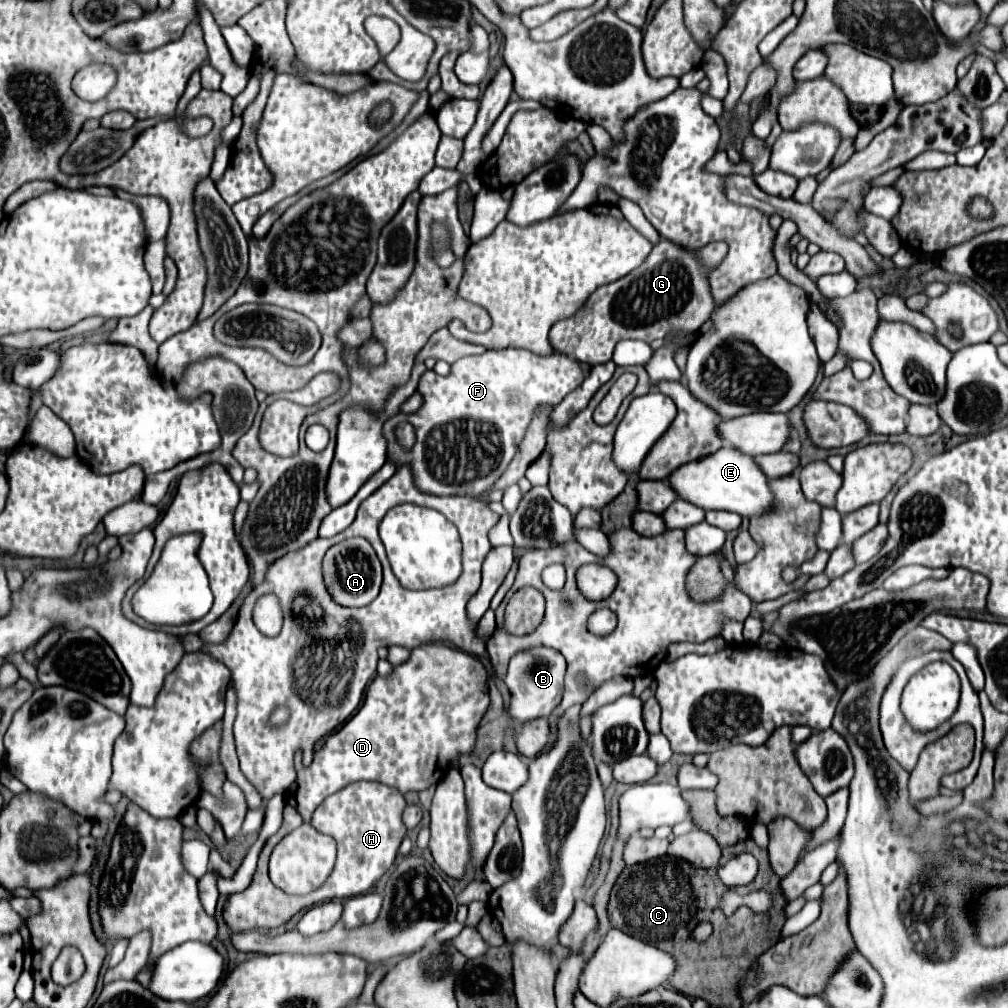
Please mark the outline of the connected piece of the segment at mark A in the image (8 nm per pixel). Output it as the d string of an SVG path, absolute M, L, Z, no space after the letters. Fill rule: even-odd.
M352 537L328 549L324 557L324 579L334 601L348 607L364 607L372 603L380 591L382 567L372 545L364 537Z

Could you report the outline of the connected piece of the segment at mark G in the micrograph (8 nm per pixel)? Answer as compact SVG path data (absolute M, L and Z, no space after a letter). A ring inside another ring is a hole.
M660 241L648 259L630 275L598 287L572 317L558 321L552 329L552 347L576 361L590 365L608 363L614 347L622 339L640 339L652 343L674 331L696 333L710 319L714 299L708 289L708 267L726 257L724 243L712 243L700 253L688 253L670 241Z

